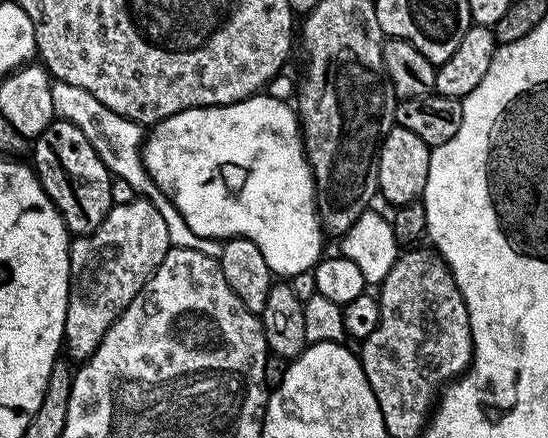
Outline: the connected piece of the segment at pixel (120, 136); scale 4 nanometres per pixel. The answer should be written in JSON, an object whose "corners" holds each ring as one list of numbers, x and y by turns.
{"corners":[[62,80,54,83,51,90,51,102,54,113,60,119,79,126,79,130,83,130,83,134,87,134,87,142,91,142,91,146,97,151,99,158,109,167,110,173,123,178,127,182,127,186,131,186,140,199,151,202,151,206,155,206,155,210,159,210,163,222,167,222,167,234,172,247,199,250,214,258,219,258,223,254,222,241,205,240,202,236,194,234,191,226,187,226,187,222,183,222,183,214,179,214,177,207,167,198,167,194,163,194,163,190,159,190,159,186,155,186,155,182,149,171,145,169,145,162,141,158,142,125,115,114,115,110,107,110,107,106,103,106,103,102,99,102,99,98,95,98,87,90,79,90,79,86,71,86]]}

